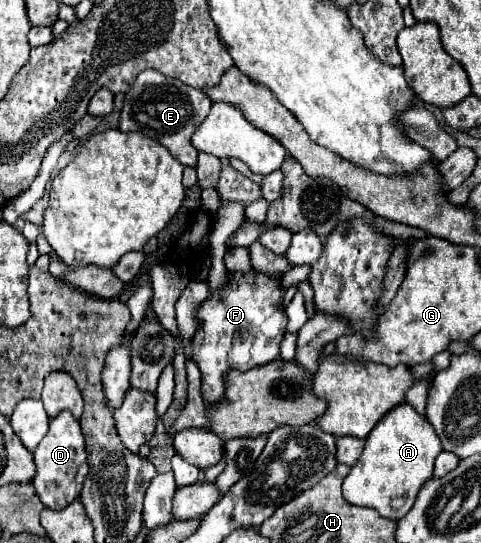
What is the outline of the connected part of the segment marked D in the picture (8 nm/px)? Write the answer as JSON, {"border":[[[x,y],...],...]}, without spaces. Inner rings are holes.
{"border":[[[62,410],[50,422],[48,434],[42,438],[42,442],[38,444],[38,448],[34,452],[34,462],[38,468],[38,474],[32,480],[32,484],[46,508],[62,510],[74,498],[80,496],[82,484],[88,474],[88,462],[86,462],[86,448],[84,448],[84,436],[80,430],[80,422],[72,416],[70,410]]]}

